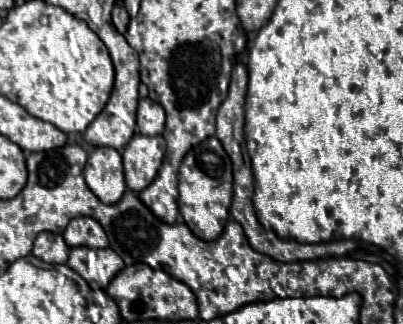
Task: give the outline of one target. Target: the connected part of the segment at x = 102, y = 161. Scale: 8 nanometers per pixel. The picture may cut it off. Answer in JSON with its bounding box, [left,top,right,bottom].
[83,148,127,204]

